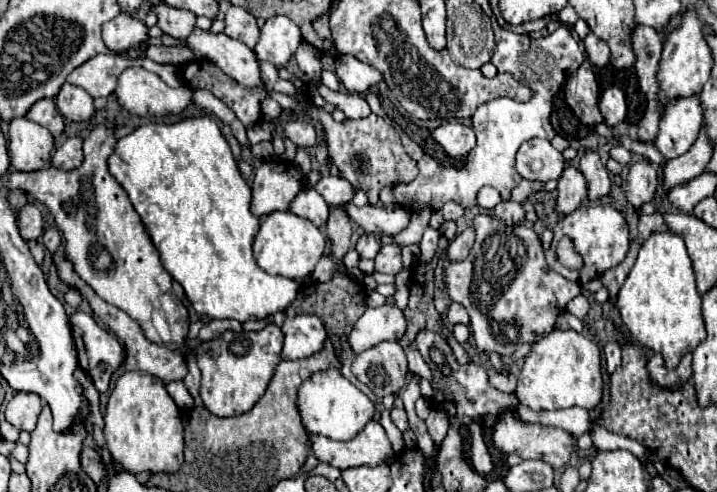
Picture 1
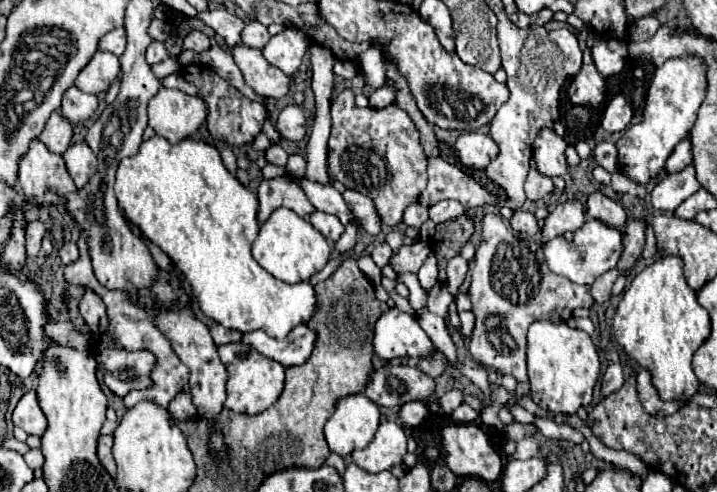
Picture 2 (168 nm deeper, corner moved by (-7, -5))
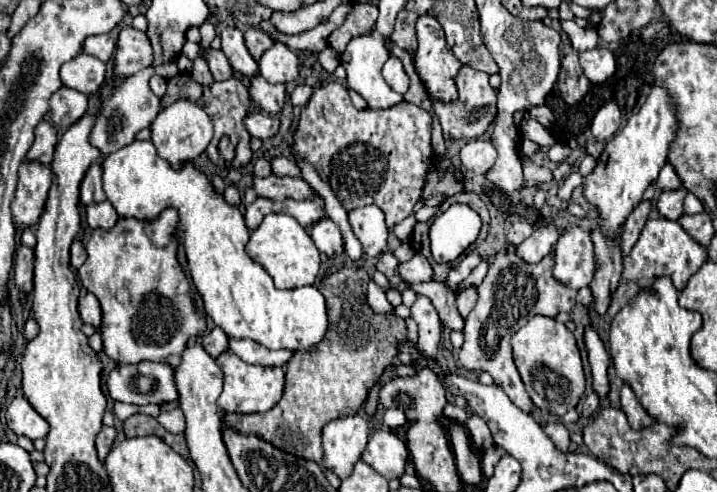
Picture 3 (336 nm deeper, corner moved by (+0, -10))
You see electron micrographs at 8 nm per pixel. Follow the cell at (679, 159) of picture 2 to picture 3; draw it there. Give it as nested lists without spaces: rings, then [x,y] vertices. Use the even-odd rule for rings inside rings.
[[[669,163],[661,169],[661,173],[659,173],[659,177],[657,177],[657,185],[659,185],[663,191],[675,191],[675,189],[681,187],[679,177],[677,177],[675,169],[673,169]]]

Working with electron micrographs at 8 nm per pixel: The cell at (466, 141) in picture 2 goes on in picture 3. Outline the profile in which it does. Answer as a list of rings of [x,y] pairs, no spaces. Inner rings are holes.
[[[471,139],[461,149],[461,161],[463,165],[473,173],[487,173],[497,159],[497,151],[491,141],[485,139]]]

